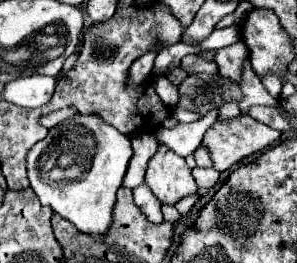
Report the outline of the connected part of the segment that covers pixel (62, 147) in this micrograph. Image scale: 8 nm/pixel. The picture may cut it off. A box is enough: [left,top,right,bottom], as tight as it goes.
[27,116,131,236]

